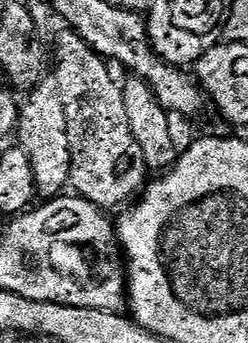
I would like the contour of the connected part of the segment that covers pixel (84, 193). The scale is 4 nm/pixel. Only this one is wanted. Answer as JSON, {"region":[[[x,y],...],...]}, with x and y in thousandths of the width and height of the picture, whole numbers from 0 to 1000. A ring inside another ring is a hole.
{"region":[[[262,96],[226,111],[218,248],[266,344],[274,443],[290,469],[282,542],[306,551],[294,557],[319,574],[395,603],[496,603],[569,563],[589,531],[573,431],[556,431],[556,408],[540,408],[540,385],[524,385],[484,254],[452,222],[440,184],[383,157],[319,102]]]}

